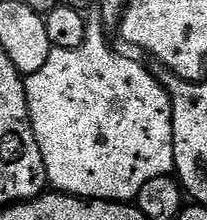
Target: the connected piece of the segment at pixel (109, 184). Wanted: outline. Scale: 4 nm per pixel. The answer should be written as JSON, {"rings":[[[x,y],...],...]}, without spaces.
{"rings":[[[98,16],[87,18],[87,31],[85,41],[81,48],[61,48],[52,49],[49,60],[45,60],[45,65],[41,67],[41,72],[33,72],[26,79],[27,101],[25,109],[27,117],[31,119],[31,127],[37,136],[37,144],[41,148],[41,156],[45,164],[47,181],[52,191],[60,194],[72,194],[74,198],[86,198],[96,202],[121,202],[131,204],[138,199],[141,188],[149,184],[149,180],[166,178],[174,171],[175,157],[173,156],[173,108],[171,107],[171,97],[167,94],[166,88],[160,84],[158,78],[150,69],[146,70],[139,62],[134,62],[131,58],[126,58],[123,54],[118,54],[113,47],[107,43],[107,35]]]}

